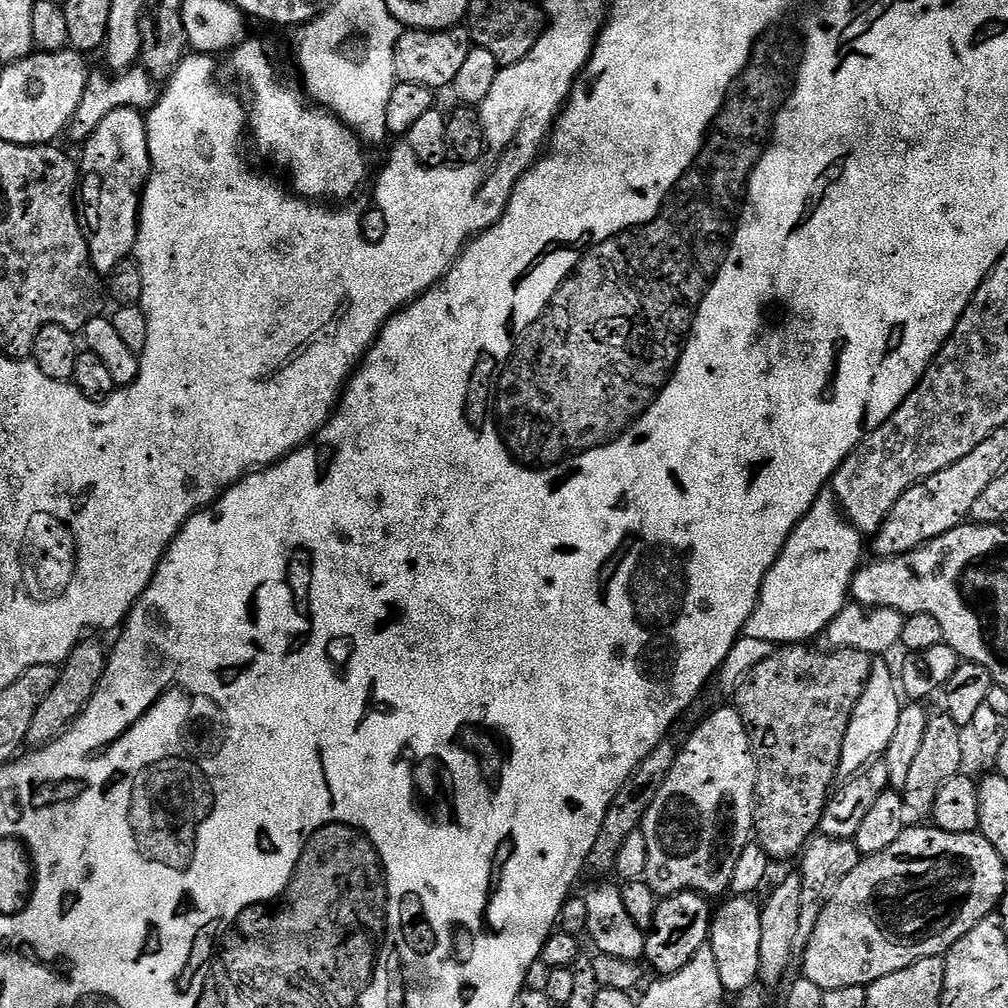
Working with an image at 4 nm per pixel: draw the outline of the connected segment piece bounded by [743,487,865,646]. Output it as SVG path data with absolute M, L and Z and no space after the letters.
M831 487L820 491L814 506L790 534L774 566L770 566L762 582L760 600L756 603L754 614L750 614L746 622L743 635L757 640L760 644L772 644L768 646L791 646L812 642L819 632L820 635L827 633L828 623L842 611L845 604L849 603L852 580L865 559L864 540L862 533L845 520L844 513L840 511L840 501L833 494Z

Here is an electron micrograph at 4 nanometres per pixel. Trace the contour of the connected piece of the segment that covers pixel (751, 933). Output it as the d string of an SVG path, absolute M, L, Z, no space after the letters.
M731 897L727 900L729 901L720 908L717 907L713 915L708 947L714 954L725 993L739 996L746 989L753 987L759 979L761 966L759 943L762 942L761 907L751 897Z

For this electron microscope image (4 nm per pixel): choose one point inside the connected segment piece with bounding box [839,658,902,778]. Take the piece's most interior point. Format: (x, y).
(872, 725)

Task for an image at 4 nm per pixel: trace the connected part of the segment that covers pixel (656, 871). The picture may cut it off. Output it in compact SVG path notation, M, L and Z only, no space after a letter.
M735 707L712 712L692 732L692 737L676 753L676 761L658 790L658 798L650 802L642 831L646 850L650 853L646 879L657 897L673 896L679 892L698 892L715 898L730 889L734 866L742 850L754 836L754 805L756 802L756 754L748 737L748 727Z

